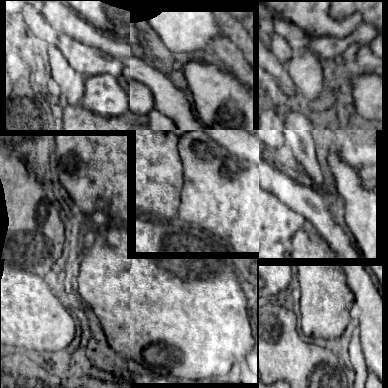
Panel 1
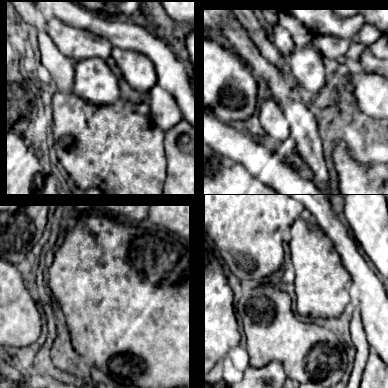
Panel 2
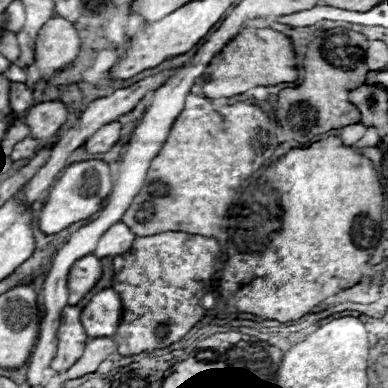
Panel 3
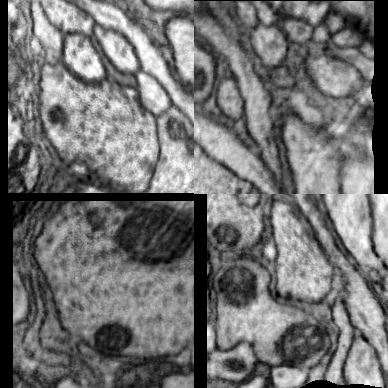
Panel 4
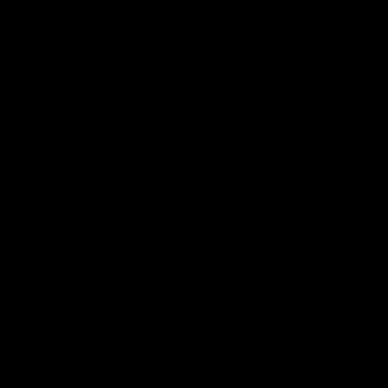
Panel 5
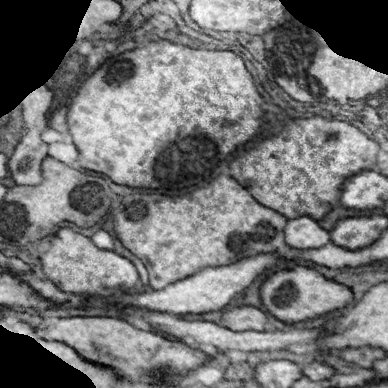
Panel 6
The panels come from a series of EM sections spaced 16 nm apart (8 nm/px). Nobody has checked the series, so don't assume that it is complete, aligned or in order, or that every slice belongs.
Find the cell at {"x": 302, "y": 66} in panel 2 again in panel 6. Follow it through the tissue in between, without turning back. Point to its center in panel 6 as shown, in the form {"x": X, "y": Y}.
{"x": 276, "y": 376}

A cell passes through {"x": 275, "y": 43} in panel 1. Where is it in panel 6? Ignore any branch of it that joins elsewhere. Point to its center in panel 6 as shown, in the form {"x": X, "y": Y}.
{"x": 316, "y": 371}

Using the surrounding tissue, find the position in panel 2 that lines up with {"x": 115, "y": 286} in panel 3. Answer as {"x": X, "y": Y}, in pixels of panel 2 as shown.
{"x": 120, "y": 102}

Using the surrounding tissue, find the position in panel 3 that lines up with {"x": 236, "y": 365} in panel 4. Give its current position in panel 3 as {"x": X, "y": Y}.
{"x": 371, "y": 99}

